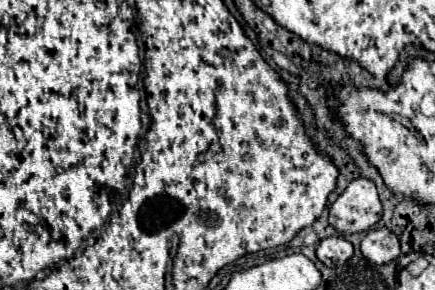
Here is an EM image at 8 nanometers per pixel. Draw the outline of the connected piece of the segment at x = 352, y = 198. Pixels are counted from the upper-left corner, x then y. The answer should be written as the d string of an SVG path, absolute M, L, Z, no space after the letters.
M356 178L330 206L328 222L340 234L370 230L382 216L376 186L366 178Z

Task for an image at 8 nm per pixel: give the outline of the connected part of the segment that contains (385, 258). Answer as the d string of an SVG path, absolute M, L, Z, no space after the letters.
M376 228L366 234L360 250L362 250L362 256L372 264L384 266L398 258L400 242L388 228Z

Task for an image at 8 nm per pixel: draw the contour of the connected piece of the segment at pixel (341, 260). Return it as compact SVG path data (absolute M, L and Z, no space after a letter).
M332 236L332 238L324 238L320 240L318 248L316 248L316 256L322 264L326 264L328 268L336 268L346 264L346 260L352 258L352 244L348 240L344 240L342 236Z

